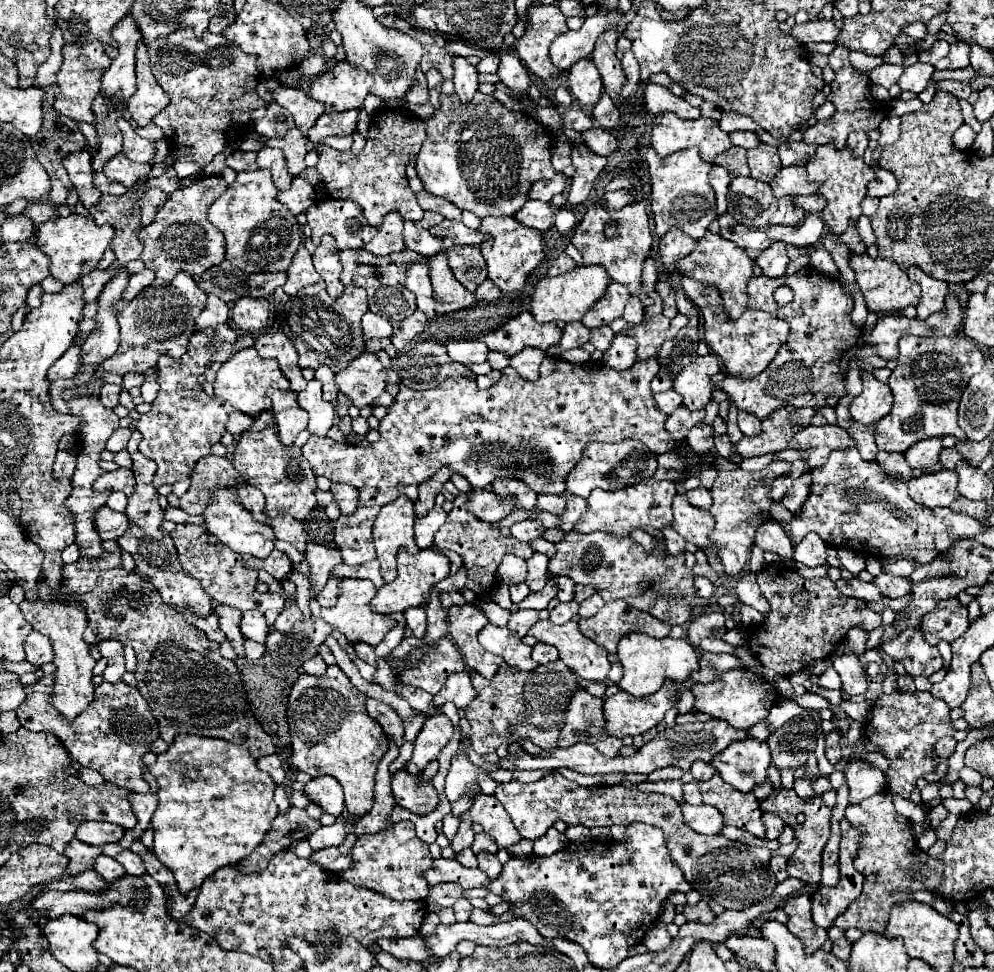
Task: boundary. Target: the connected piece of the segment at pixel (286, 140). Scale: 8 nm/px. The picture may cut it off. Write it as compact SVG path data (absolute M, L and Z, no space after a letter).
M289 129L283 139L281 137L275 137L275 139L267 139L267 137L261 137L261 141L265 145L271 145L271 147L279 147L283 153L285 153L285 161L287 161L287 167L289 167L289 173L295 177L299 175L303 169L305 169L305 153L307 153L307 137L303 133L299 133L299 129Z

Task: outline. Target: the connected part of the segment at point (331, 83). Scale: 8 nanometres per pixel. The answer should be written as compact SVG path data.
M341 61L311 83L311 97L325 105L325 113L341 113L361 109L371 85L373 77L369 73Z

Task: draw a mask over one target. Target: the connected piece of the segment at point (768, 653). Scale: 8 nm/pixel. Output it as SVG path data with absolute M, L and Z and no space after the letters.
M775 563L757 573L757 583L769 599L771 611L763 615L765 625L747 635L747 645L753 655L761 659L763 667L771 667L783 677L801 671L807 663L833 655L835 645L845 639L851 627L863 625L867 631L873 631L881 625L877 613L873 613L861 599L843 597L827 577L805 579L783 563Z

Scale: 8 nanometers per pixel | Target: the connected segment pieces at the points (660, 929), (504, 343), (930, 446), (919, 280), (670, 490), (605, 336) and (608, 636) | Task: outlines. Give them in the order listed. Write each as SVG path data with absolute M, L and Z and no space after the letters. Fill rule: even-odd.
M657 921L645 935L643 939L643 945L649 949L649 951L661 951L661 949L667 949L671 945L671 935L667 933L667 927L663 921Z
M529 311L519 313L501 329L491 331L481 337L481 341L491 349L499 351L507 357L523 351L525 347L535 347L547 351L549 347L557 345L561 339L561 329L555 323L537 323Z
M939 437L923 439L923 441L917 441L915 445L911 445L911 449L907 449L905 461L913 469L927 469L927 467L933 467L939 463L939 453L941 453Z
M911 267L907 271L909 279L921 287L921 301L917 305L917 315L919 319L927 319L931 313L937 313L945 307L945 297L947 297L947 283L937 281L923 273L919 267Z
M655 477L645 479L645 481L631 485L627 489L619 489L619 491L593 489L591 495L585 499L587 509L581 515L581 519L575 523L573 529L579 533L605 531L605 533L617 533L617 535L629 535L635 527L643 529L645 525L651 525L655 529L663 529L663 527L671 525L671 521L673 521L671 499L675 493L677 493L677 489L671 481L659 481Z
M597 327L597 329L591 331L591 339L589 341L595 345L595 349L607 351L611 341L613 341L613 337L615 337L615 333L611 331L611 327Z
M611 601L605 603L605 607L595 617L579 619L579 631L595 643L603 645L613 657L617 651L617 643L623 635L635 631L661 639L669 635L671 625L661 623L653 615L635 609L625 601Z

